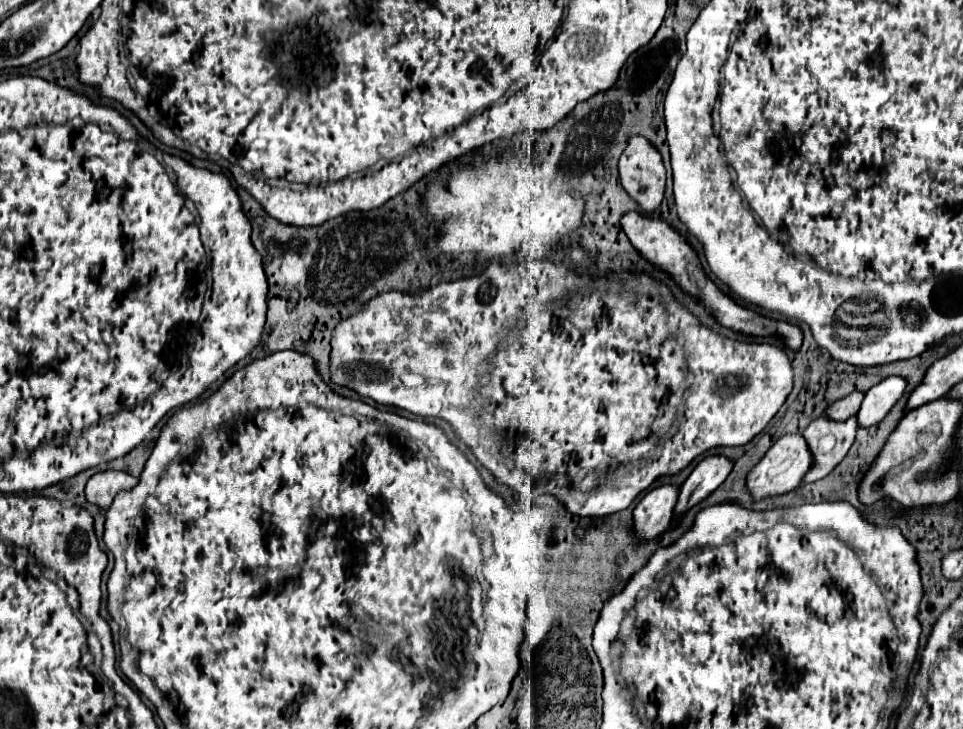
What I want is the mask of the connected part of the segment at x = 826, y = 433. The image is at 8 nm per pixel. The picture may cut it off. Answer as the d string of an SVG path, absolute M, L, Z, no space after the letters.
M826 417L814 419L804 431L804 439L808 443L808 449L812 451L812 471L804 475L804 483L814 483L822 477L826 477L848 453L848 449L854 443L858 425L856 417L836 423Z

